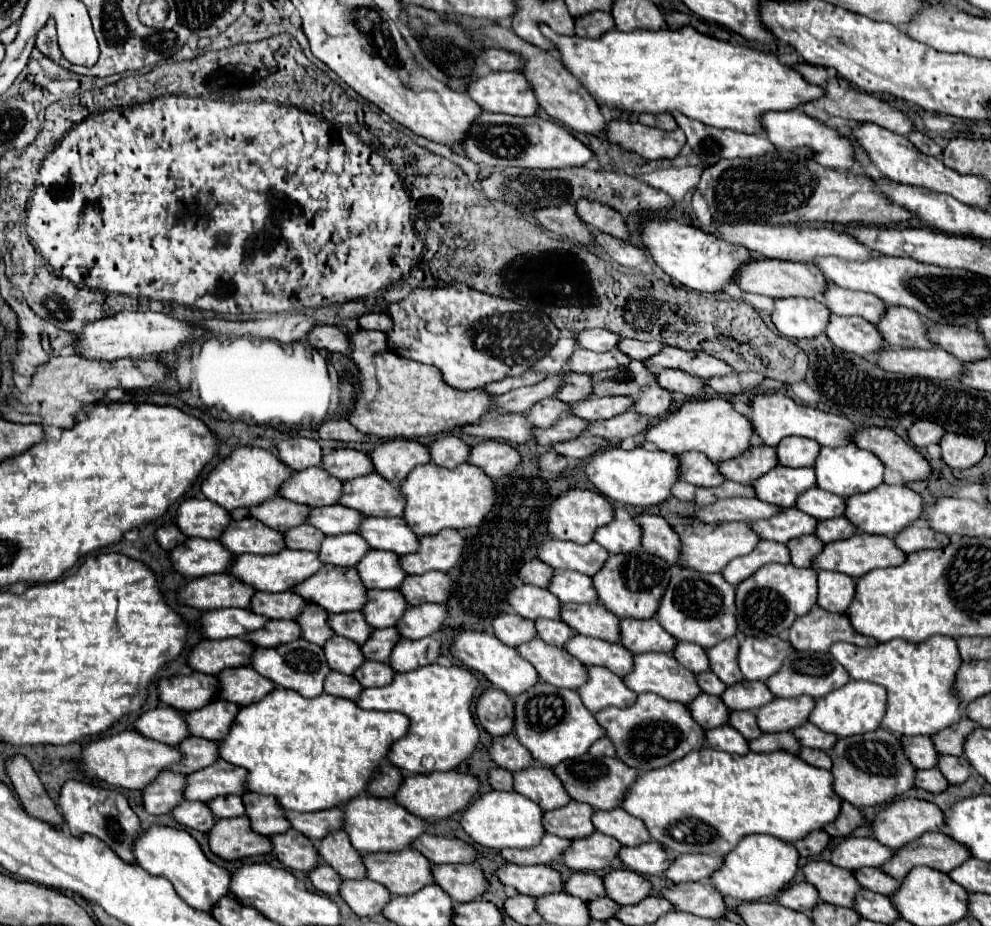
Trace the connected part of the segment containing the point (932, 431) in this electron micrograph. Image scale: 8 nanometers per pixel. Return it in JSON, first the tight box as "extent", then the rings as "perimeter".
{"extent":[908,420,946,448],"perimeter":[[[920,420],[908,430],[912,444],[918,448],[926,448],[930,444],[940,444],[944,434],[946,434],[946,430],[940,424],[930,422],[930,420]]]}

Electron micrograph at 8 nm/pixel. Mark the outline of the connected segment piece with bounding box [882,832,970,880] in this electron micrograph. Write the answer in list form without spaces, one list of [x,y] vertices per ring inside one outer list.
[[[928,832],[912,844],[896,850],[896,860],[884,864],[882,870],[896,880],[904,880],[906,874],[916,866],[930,866],[948,874],[968,858],[970,850],[964,844],[956,844],[956,840],[942,832]]]

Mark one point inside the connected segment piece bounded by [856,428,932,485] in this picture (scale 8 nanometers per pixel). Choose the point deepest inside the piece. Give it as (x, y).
(896, 454)

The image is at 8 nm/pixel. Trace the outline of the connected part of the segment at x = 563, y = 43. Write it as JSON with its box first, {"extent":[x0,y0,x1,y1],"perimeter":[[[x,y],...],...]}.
{"extent":[538,24,824,132],"perimeter":[[[538,24],[540,32],[554,42],[562,64],[576,76],[602,110],[632,114],[682,112],[684,116],[716,128],[738,132],[762,132],[760,116],[766,110],[792,110],[824,94],[820,86],[808,84],[792,68],[782,66],[776,54],[738,48],[700,34],[692,26],[678,30],[612,30],[600,38],[562,36]]]}

